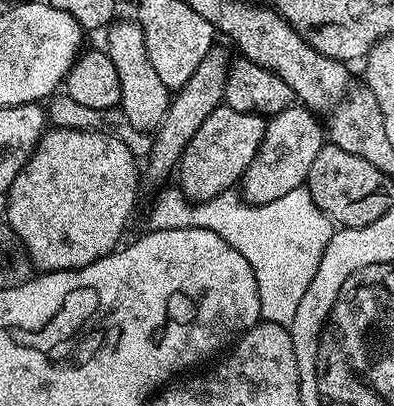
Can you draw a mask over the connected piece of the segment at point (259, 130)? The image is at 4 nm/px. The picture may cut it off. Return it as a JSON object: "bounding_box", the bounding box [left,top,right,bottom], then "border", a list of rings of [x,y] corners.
{"bounding_box":[178,105,266,202],"border":[[[219,105],[206,117],[193,139],[185,146],[178,165],[178,188],[190,202],[205,202],[214,196],[231,191],[250,168],[254,156],[264,139],[266,122],[261,115],[234,112],[234,108]]]}

